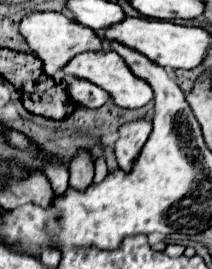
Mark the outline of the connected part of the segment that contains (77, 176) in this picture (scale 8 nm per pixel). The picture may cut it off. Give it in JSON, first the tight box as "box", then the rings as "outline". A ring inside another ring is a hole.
{"box":[70,150,94,190],"outline":[[[82,150],[74,160],[70,168],[70,188],[74,190],[86,190],[92,184],[94,178],[94,164],[90,160],[90,154]]]}

